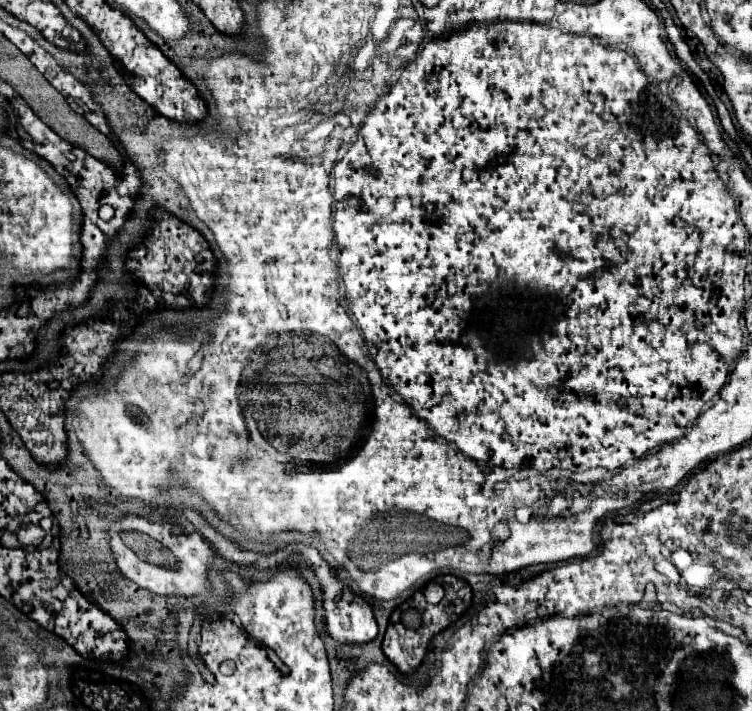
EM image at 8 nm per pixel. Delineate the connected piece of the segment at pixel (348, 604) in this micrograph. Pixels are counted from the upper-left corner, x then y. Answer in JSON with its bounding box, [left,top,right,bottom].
[325,588,378,644]

